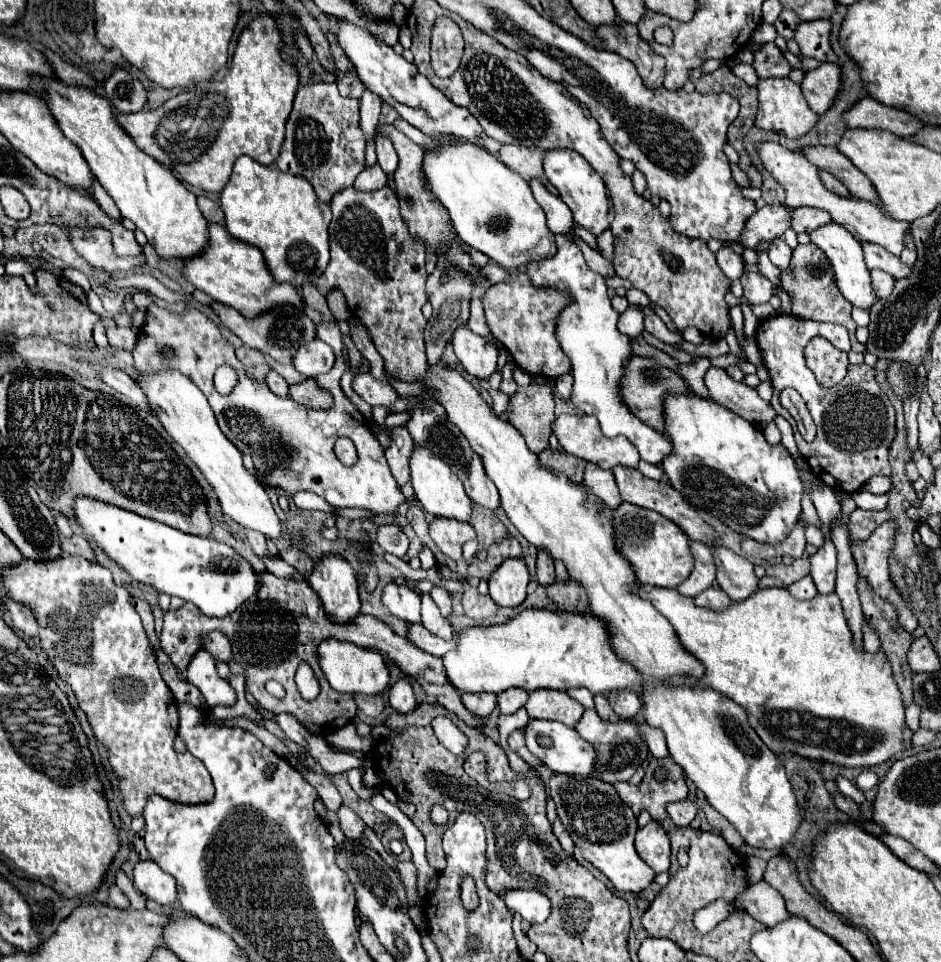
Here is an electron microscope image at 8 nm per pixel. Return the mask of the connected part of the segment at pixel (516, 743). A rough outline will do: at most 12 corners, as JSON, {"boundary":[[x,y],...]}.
{"boundary":[[522,730],[508,736],[508,750],[520,754],[532,768],[540,762],[526,750]]}

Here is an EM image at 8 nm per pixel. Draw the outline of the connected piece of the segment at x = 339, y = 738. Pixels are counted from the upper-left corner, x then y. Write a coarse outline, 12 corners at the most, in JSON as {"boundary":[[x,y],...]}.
{"boundary":[[346,724],[326,736],[340,750],[371,753],[375,741],[360,738],[354,724]]}

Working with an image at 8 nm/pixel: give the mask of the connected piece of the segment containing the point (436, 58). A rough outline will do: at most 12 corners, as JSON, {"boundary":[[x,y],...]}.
{"boundary":[[450,18],[432,26],[431,65],[440,78],[456,72],[464,50]]}

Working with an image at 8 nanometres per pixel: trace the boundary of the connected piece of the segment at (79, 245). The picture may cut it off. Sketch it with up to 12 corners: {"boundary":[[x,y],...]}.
{"boundary":[[68,228],[74,250],[94,268],[114,276],[144,264],[112,256],[106,228]]}

